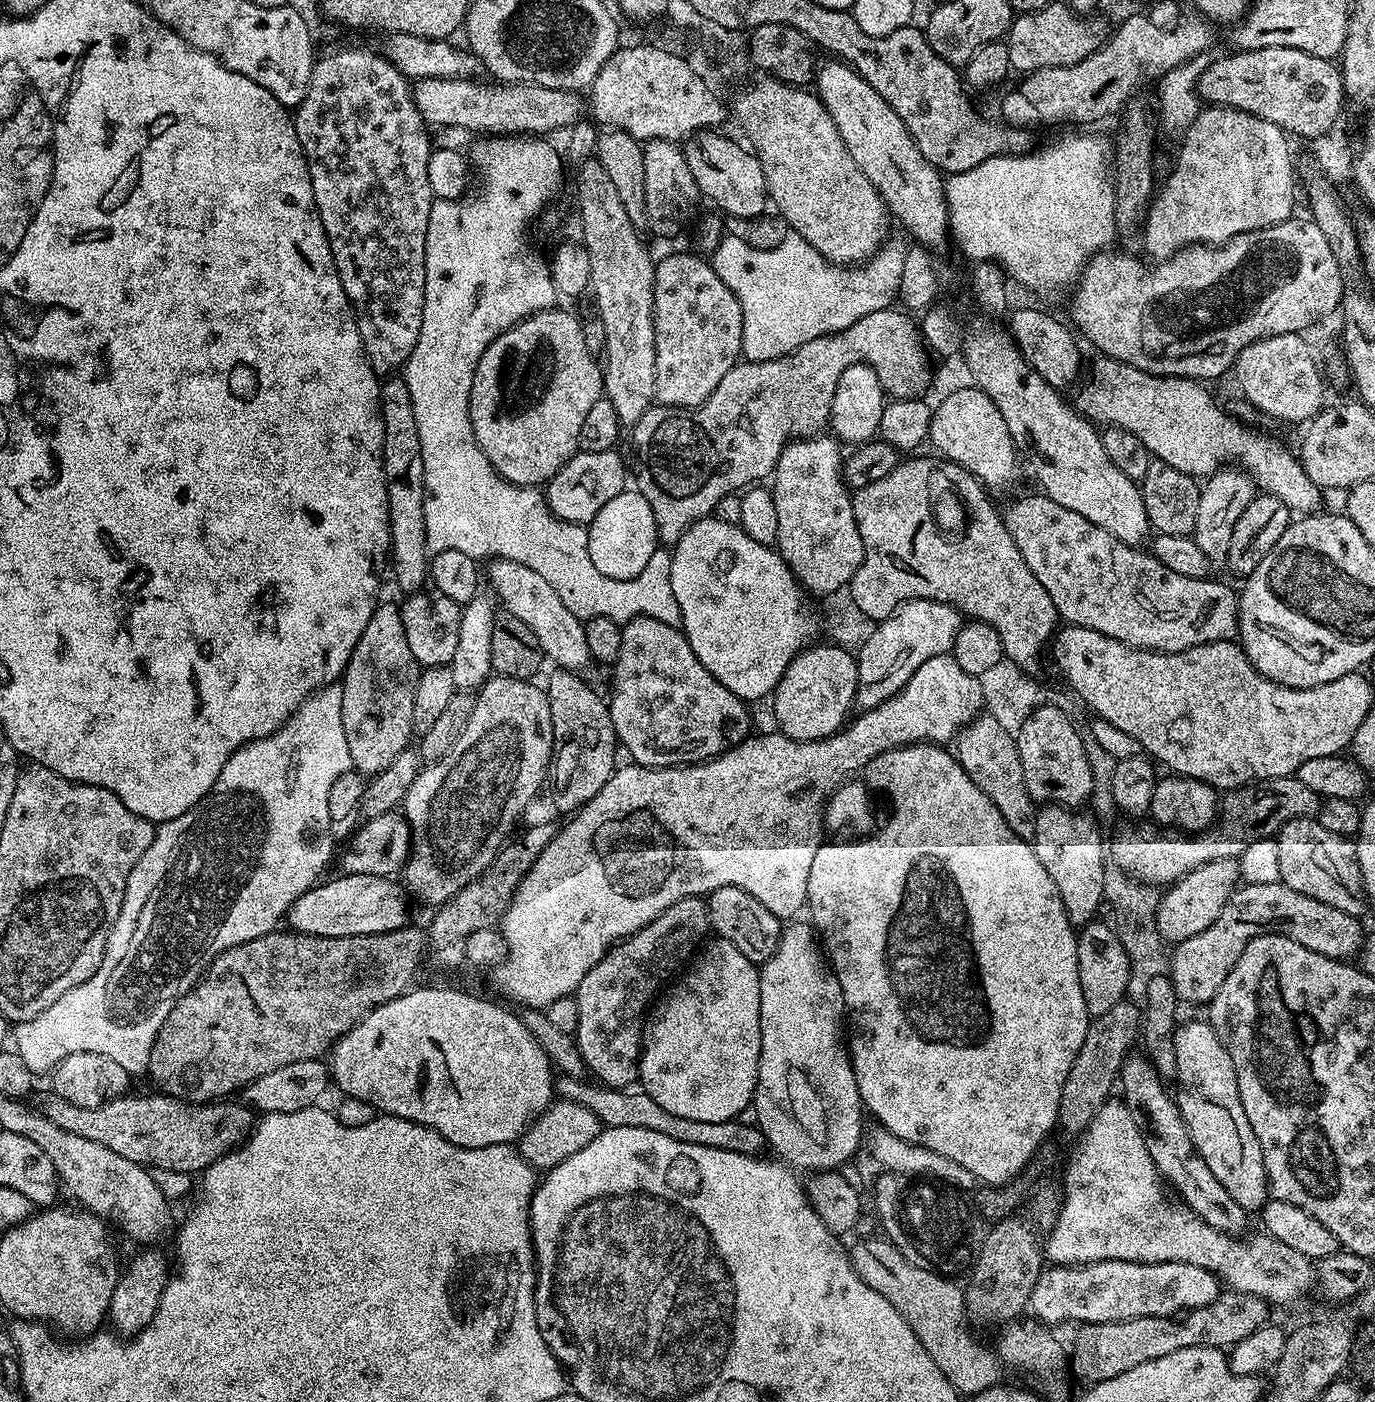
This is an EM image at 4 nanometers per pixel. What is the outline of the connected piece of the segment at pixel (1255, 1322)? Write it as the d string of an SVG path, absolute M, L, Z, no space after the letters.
M1224 1290L1214 1302L1185 1311L1179 1319L1147 1316L1119 1320L1116 1324L1085 1324L1076 1336L1074 1372L1093 1385L1114 1378L1119 1372L1134 1370L1134 1366L1142 1366L1142 1362L1154 1362L1154 1358L1174 1354L1174 1350L1186 1350L1190 1346L1228 1350L1232 1345L1242 1342L1242 1338L1250 1338L1254 1330L1269 1323L1268 1310L1269 1302L1254 1294Z

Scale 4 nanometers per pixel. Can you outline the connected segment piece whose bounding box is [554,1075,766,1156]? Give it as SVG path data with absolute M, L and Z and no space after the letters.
M561 1075L555 1081L554 1092L559 1099L572 1100L586 1106L586 1110L596 1115L604 1128L654 1130L658 1134L666 1134L666 1138L674 1138L674 1142L690 1142L690 1146L710 1146L714 1150L730 1150L747 1156L765 1151L764 1133L757 1126L740 1125L736 1119L726 1122L698 1122L698 1118L682 1118L682 1114L670 1114L670 1110L658 1106L658 1102L654 1102L654 1098L647 1096L643 1090L621 1090L599 1086L594 1082L588 1083Z

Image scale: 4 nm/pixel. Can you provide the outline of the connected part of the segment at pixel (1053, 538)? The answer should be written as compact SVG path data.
M1043 494L1035 495L1024 496L1021 500L1014 501L1008 509L1005 507L1002 512L1004 525L1006 530L1010 530L1010 538L1014 538L1014 546L1018 546L1018 554L1022 554L1022 558L1026 558L1026 566L1030 566L1034 578L1038 578L1038 582L1042 582L1046 594L1050 594L1056 607L1056 615L1065 625L1098 630L1098 634L1106 634L1106 638L1114 638L1118 642L1127 644L1130 648L1146 648L1150 652L1181 652L1187 648L1213 644L1219 640L1232 640L1237 635L1236 619L1240 613L1240 606L1235 587L1232 589L1230 585L1223 584L1220 580L1186 578L1186 574L1174 574L1174 570L1170 570L1162 562L1158 562L1155 555L1148 553L1147 556L1146 553L1140 552L1144 550L1139 547L1114 538L1114 534L1110 534L1110 530L1102 530L1102 526L1094 526L1094 522L1082 518L1082 514L1074 514L1074 510L1066 510L1066 506L1058 506L1058 502L1054 502L1050 497Z

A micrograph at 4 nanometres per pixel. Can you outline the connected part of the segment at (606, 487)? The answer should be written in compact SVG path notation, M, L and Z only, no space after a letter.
M619 451L610 452L581 452L569 458L560 467L558 474L554 474L546 485L546 499L548 509L552 515L565 520L571 524L583 524L585 526L592 523L592 519L618 494L626 490L630 476L624 473L624 460L619 456Z

